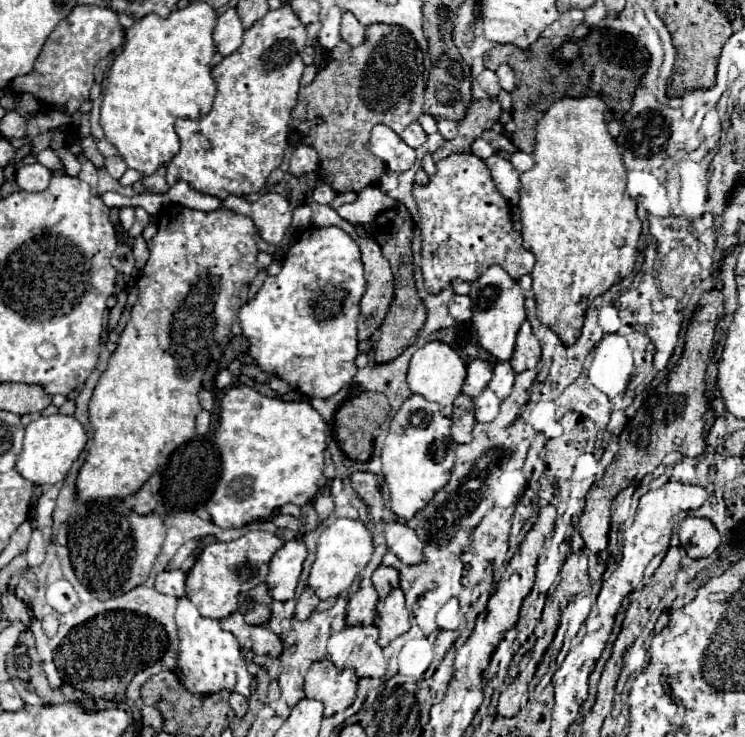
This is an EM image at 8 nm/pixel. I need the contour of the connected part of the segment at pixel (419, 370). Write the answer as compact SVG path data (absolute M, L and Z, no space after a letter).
M428 342L426 346L422 346L420 350L414 352L412 360L410 360L410 368L408 368L408 386L412 390L412 394L420 394L430 402L438 402L442 404L442 414L450 416L452 412L452 402L454 398L460 394L460 388L464 384L466 378L466 362L444 342Z

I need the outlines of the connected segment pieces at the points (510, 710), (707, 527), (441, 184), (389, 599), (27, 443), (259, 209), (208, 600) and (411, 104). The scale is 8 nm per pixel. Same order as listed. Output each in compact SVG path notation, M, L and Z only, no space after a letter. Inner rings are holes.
M541 619L540 624L538 624L534 630L534 635L536 636L536 644L534 644L534 648L526 654L526 658L522 660L522 666L520 666L520 674L516 676L516 680L500 694L500 700L498 700L498 714L500 716L506 716L506 718L512 718L512 716L516 716L518 712L520 712L520 709L526 705L528 701L528 684L530 684L530 681L534 677L534 672L536 672L536 666L538 666L538 662L542 660L542 654L544 654L544 650L550 646L550 642L552 642L552 638L554 638L554 628L556 626L556 622L554 624L550 624L550 622L544 622L544 625L541 625Z
M688 516L680 522L678 538L680 546L686 550L690 558L706 558L720 544L720 534L714 528L714 524L708 518L696 516Z
M452 154L438 162L436 174L428 178L428 184L414 184L414 200L422 216L422 274L428 294L438 294L452 284L452 280L474 282L490 266L502 266L514 280L530 274L534 268L534 254L522 246L520 232L512 228L510 204L496 190L486 162L474 154Z
M394 588L384 600L378 602L374 624L380 630L378 644L382 648L410 630L410 612L406 610L404 592L400 592L400 588Z
M62 414L38 416L26 426L24 446L20 452L20 460L16 462L14 468L26 480L30 480L32 484L38 484L38 486L62 482L64 476L68 474L70 466L78 458L80 450L84 448L86 440L88 440L88 436L86 436L82 424L74 416L62 416Z
M266 192L256 202L248 202L240 196L230 196L222 202L222 206L236 214L244 214L252 218L262 240L268 244L282 242L286 230L290 228L292 212L294 212L286 196L276 194L276 192Z
M252 530L232 542L214 542L202 550L186 578L186 596L206 618L224 618L238 608L238 594L266 580L270 558L284 546L276 534ZM250 570L250 572L248 572Z
M372 24L366 28L364 44L358 48L340 42L314 82L300 88L298 104L292 110L296 120L324 118L322 124L310 130L306 140L320 156L320 180L330 184L334 192L360 192L370 184L378 184L386 164L366 148L370 130L376 124L386 124L394 132L402 132L408 124L416 122L422 114L424 86L422 52L404 28Z

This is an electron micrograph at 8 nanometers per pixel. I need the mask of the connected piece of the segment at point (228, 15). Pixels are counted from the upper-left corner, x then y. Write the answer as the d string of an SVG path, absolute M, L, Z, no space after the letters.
M228 8L224 14L218 16L218 24L214 28L214 42L216 50L222 56L230 56L242 44L242 22L236 8Z

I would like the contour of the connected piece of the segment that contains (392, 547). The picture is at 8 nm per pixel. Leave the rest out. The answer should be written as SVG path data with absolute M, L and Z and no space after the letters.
M390 522L384 528L384 538L388 544L388 550L398 556L404 564L412 566L420 562L422 556L422 544L412 528L408 528L404 522Z

